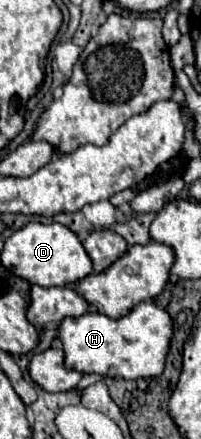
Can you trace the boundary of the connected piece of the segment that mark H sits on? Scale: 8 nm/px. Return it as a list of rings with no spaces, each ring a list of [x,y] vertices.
[[[153,301],[139,303],[129,315],[109,319],[101,313],[85,313],[77,319],[63,319],[59,325],[59,339],[65,349],[65,367],[81,373],[99,373],[105,377],[147,379],[159,377],[171,347],[173,319]]]

